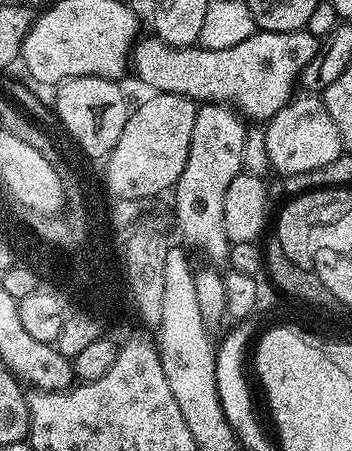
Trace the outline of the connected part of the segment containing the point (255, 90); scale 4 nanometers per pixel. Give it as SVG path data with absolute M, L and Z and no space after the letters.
M310 29L293 32L269 32L259 30L249 40L241 40L241 44L233 44L233 48L217 48L204 50L202 46L170 46L154 36L140 37L133 47L133 74L140 78L152 91L161 94L180 94L196 104L217 102L234 108L244 119L255 124L266 123L285 104L290 102L299 86L299 77L305 64L316 61L321 49L320 39L310 34Z

